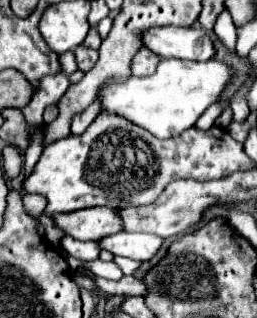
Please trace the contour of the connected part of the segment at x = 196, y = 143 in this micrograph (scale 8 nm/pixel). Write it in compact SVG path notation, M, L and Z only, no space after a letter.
M103 113L89 125L89 129L81 137L69 135L65 139L49 143L43 149L33 173L23 179L23 191L33 195L35 193L43 195L47 199L45 213L69 213L93 205L107 205L107 207L149 205L159 197L159 193L173 179L211 181L239 171L237 153L239 153L239 143L223 127L211 127L209 131L199 131L193 127L175 139L157 139L145 129L131 125L129 121L117 115Z

